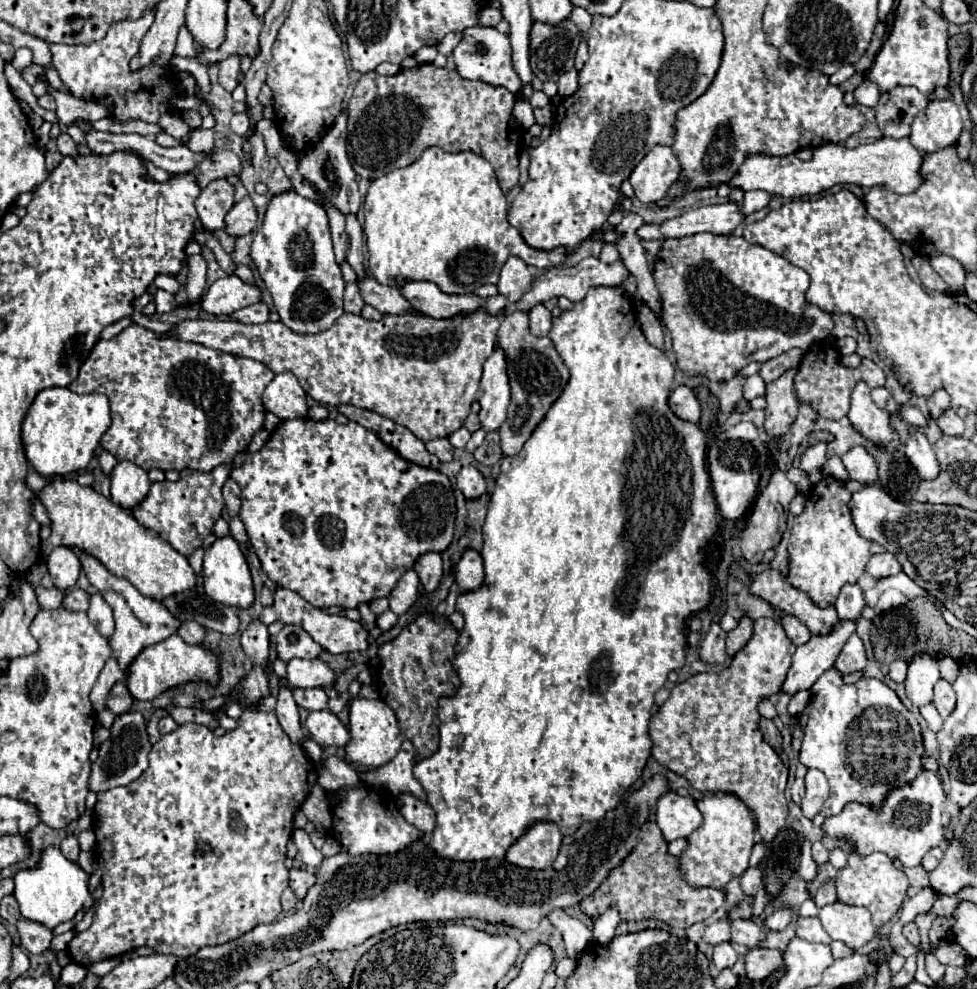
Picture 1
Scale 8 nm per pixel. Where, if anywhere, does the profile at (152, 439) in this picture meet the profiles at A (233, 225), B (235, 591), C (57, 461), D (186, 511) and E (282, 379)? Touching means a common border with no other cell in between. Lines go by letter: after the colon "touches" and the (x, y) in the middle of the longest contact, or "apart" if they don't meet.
A: apart
B: apart
C: touches (108, 404)
D: touches (204, 472)
E: touches (263, 392)

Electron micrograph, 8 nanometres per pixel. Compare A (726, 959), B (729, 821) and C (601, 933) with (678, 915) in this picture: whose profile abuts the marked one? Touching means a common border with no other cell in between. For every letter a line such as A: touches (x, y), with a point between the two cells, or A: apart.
A: apart
B: touches (690, 883)
C: touches (607, 908)

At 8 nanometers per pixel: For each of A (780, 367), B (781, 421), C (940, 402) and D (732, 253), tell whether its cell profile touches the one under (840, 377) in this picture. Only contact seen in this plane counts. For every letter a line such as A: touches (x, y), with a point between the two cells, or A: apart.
A: touches (801, 359)
B: touches (792, 387)
C: apart
D: touches (815, 342)

